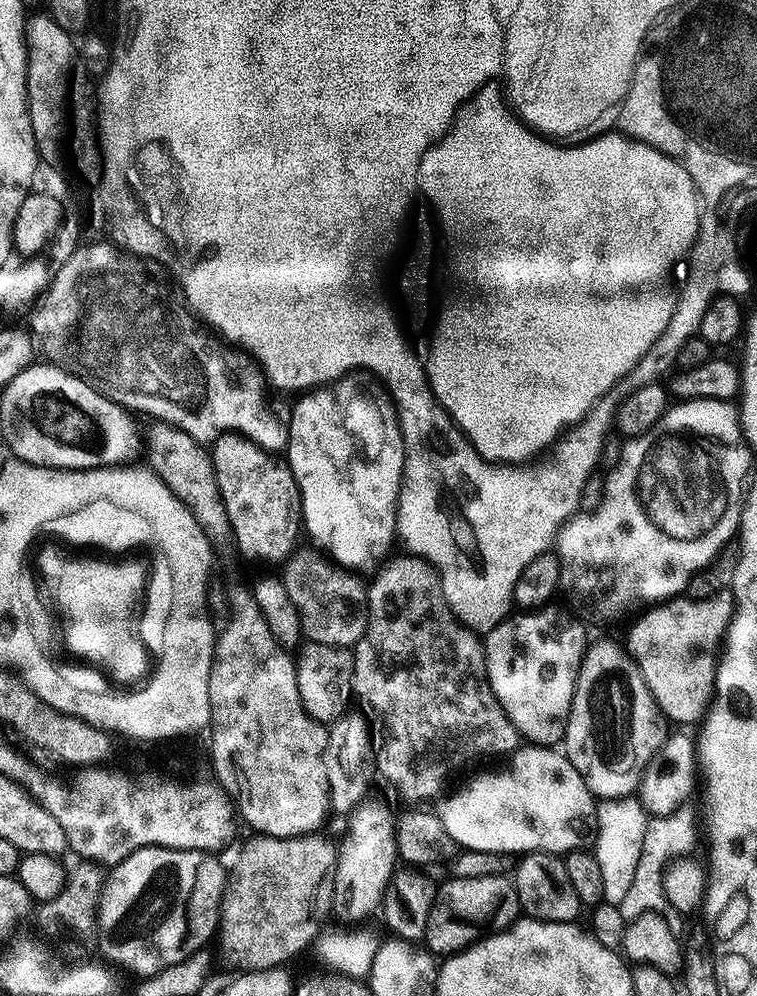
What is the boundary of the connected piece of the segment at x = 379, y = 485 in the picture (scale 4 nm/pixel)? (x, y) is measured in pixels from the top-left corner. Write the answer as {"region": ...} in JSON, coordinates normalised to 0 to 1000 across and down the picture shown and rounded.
{"region":[[[472,371],[461,377],[450,378],[443,385],[429,386],[406,396],[398,397],[386,410],[386,419],[378,423],[380,431],[380,449],[378,461],[388,480],[394,484],[396,503],[399,504],[399,530],[419,542],[416,545],[444,565],[461,572],[477,572],[490,562],[502,564],[514,557],[513,549],[518,542],[524,541],[523,536],[523,508],[528,501],[528,488],[534,485],[534,437],[528,435],[528,420],[523,416],[523,408],[513,397],[511,389],[495,377],[481,371]]]}

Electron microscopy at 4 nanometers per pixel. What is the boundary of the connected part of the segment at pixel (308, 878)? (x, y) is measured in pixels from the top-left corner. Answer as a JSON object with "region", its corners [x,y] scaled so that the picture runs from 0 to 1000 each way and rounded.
{"region":[[[424,837],[404,839],[345,839],[334,838],[317,851],[312,868],[299,880],[296,901],[291,907],[288,945],[291,960],[301,972],[313,972],[313,977],[345,976],[353,972],[379,969],[395,956],[413,951],[415,945],[429,931],[428,923],[440,915],[439,895],[444,881],[443,846],[437,847]]]}

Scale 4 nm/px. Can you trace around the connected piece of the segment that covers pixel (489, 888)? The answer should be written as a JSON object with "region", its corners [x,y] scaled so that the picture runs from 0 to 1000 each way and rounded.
{"region":[[[666,878],[631,882],[597,880],[583,892],[577,891],[571,901],[568,922],[563,926],[559,951],[577,962],[590,962],[682,927],[688,919],[687,907],[680,887],[668,881]]]}

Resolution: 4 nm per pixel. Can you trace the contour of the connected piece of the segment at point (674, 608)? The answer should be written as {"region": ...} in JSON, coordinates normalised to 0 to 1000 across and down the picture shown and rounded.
{"region":[[[958,592],[923,600],[889,600],[847,613],[840,620],[835,632],[830,635],[827,650],[848,673],[848,679],[853,681],[853,689],[859,689],[859,697],[867,703],[867,707],[889,728],[909,729],[904,727],[918,728],[929,724],[930,716],[935,714],[935,708],[941,705],[948,656],[954,650],[956,637],[962,633],[962,627],[967,622],[966,593]]]}

